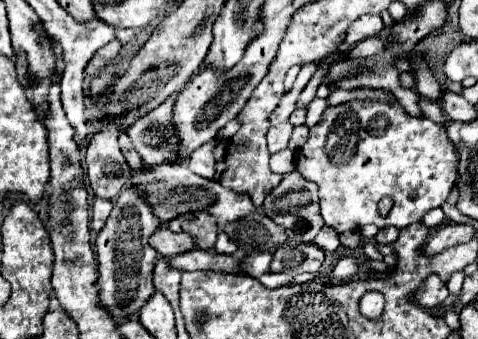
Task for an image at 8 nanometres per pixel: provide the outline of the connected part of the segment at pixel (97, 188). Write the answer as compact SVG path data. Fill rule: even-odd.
M104 124L88 144L84 158L86 174L92 192L98 198L108 198L108 200L116 198L132 176L132 170L118 148L118 134L122 130L124 128L112 128L112 124Z

